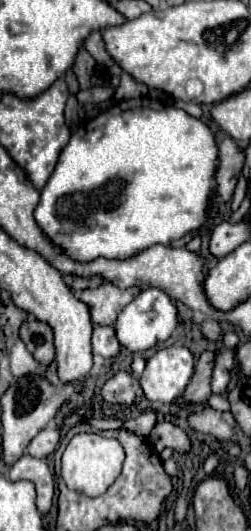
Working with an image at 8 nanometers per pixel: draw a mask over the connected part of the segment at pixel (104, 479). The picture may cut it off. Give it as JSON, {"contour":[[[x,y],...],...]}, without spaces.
{"contour":[[[78,434],[70,440],[62,456],[62,478],[68,488],[96,496],[96,490],[108,490],[118,478],[124,464],[124,448],[118,440],[102,438],[98,434]]]}

